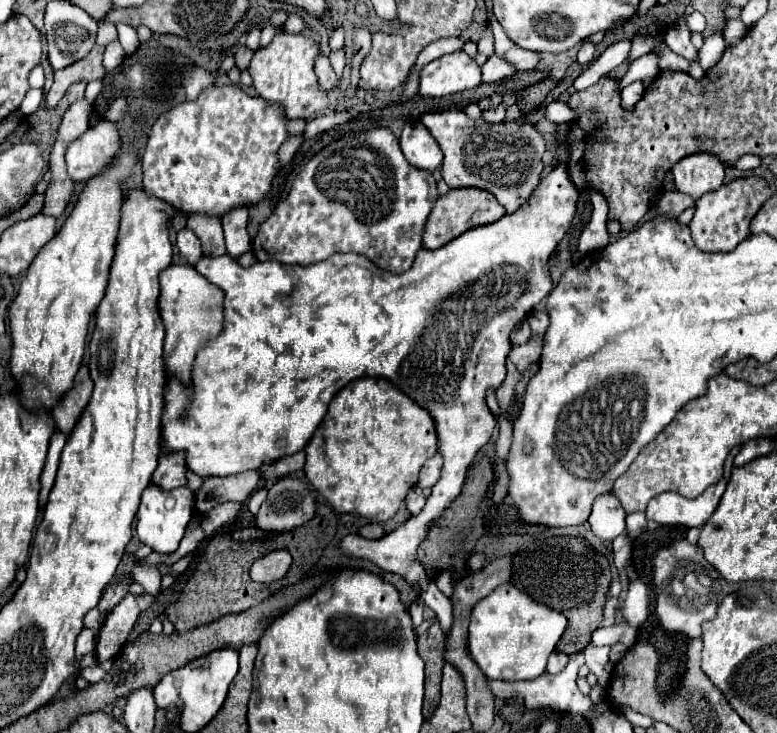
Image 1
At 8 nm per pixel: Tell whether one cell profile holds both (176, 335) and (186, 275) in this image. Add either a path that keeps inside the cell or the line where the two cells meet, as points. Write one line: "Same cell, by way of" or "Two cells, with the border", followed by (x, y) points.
Same cell, by way of (180, 323)

